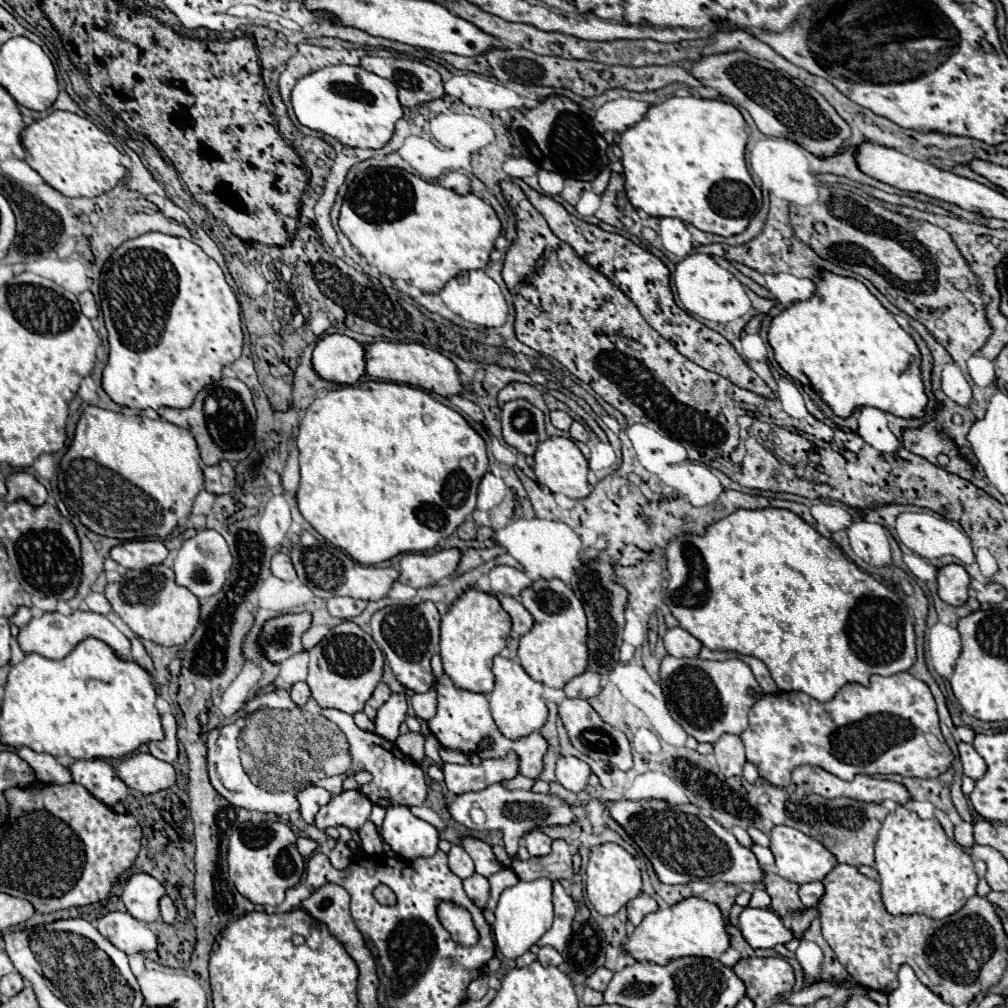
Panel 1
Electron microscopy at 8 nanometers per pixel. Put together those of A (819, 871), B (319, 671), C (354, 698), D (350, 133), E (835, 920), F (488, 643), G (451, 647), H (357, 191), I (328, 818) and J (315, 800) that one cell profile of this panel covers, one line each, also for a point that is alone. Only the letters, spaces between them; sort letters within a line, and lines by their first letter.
A
B C
D
E
F G
H
I
J

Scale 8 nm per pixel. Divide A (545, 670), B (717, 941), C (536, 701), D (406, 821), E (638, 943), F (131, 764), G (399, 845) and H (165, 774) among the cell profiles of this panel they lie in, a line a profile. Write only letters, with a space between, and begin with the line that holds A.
A
B E
C
D G
F H

